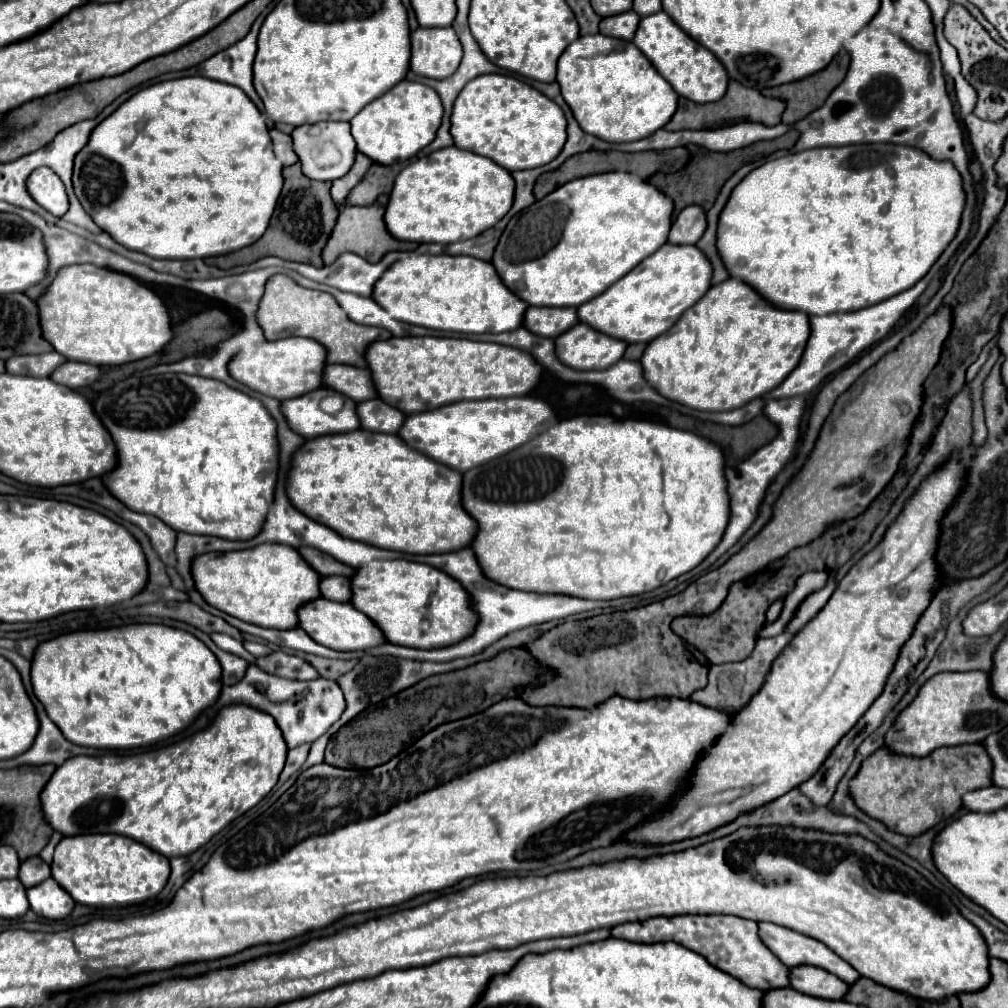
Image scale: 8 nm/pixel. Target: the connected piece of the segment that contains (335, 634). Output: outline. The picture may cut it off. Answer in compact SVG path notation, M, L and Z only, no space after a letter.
M315 598L305 602L297 610L299 628L303 628L313 640L317 640L321 646L327 646L331 650L367 650L379 644L385 644L385 636L381 630L371 624L371 620L355 610L351 604L335 604L327 598Z

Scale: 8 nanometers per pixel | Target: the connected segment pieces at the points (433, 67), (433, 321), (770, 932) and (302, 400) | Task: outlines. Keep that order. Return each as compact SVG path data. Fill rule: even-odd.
M451 26L417 28L411 32L409 68L427 78L447 78L461 64L461 42Z
M417 249L387 268L375 284L373 300L407 324L461 334L509 332L521 326L527 304L503 286L491 262L473 256L431 255Z
M761 922L761 924L759 924L759 938L763 940L763 944L765 944L787 968L795 968L795 966L803 966L803 964L807 964L807 966L817 966L817 968L823 968L823 970L835 974L837 978L841 978L841 980L847 982L849 986L855 984L855 980L859 978L859 972L857 972L853 966L849 966L843 958L839 958L839 956L837 956L833 950L829 950L825 944L821 944L819 940L813 940L813 938L809 938L809 936L805 936L805 934L799 934L799 932L795 932L795 930L783 928L783 926L775 926L775 924L771 924L771 922Z
M317 388L315 392L307 392L307 396L281 402L281 412L295 434L309 440L323 434L339 434L359 428L355 402L351 398L345 398L345 404L337 414L325 414L319 408L319 400L325 398L327 392L327 388Z

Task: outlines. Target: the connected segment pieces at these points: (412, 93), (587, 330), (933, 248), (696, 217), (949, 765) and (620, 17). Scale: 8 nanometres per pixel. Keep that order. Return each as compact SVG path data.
M401 80L389 92L369 102L355 118L351 118L351 134L357 150L379 164L393 164L415 156L421 148L433 142L441 124L443 106L437 92L421 82Z
M575 324L555 338L559 362L573 370L603 370L619 362L627 344L593 330L587 324Z
M857 144L857 146L841 146L841 148L813 148L813 150L803 150L777 160L769 160L763 166L749 172L733 188L725 208L719 214L715 246L719 246L719 256L723 256L723 264L729 276L751 284L751 288L759 292L775 308L799 310L809 316L853 312L853 310L879 304L915 286L929 272L933 262L947 248L947 244L955 238L963 206L965 206L965 194L961 188L961 176L953 168L953 164L937 162L917 148L899 146L899 144Z
M687 206L675 218L671 232L667 236L667 242L677 244L677 246L695 244L703 236L705 228L707 228L707 220L705 220L703 208L701 206Z
M981 744L937 748L925 758L895 756L887 748L875 750L863 760L849 784L855 806L867 816L883 822L903 836L919 836L931 826L955 816L963 804L961 796L991 786L991 758Z
M629 10L629 12L617 14L617 16L603 18L603 20L599 22L599 32L605 34L605 36L611 36L611 38L633 40L637 24L639 24L639 16L637 16L633 10Z

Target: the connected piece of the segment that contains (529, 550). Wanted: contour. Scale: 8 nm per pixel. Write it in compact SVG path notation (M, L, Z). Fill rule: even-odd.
M593 414L593 416L575 416L563 418L555 428L543 432L531 440L531 444L523 444L523 448L515 448L507 456L499 456L479 468L471 468L471 472L463 474L461 482L461 504L467 514L477 522L477 534L471 542L471 548L479 560L479 566L491 580L515 590L533 590L539 594L565 594L585 600L613 600L623 596L637 596L643 592L651 592L661 584L671 582L673 578L693 570L701 560L709 556L709 552L719 544L727 520L729 520L729 496L727 496L727 480L723 474L723 452L717 444L685 430L677 430L665 424L655 424L649 420L615 420L613 416Z

